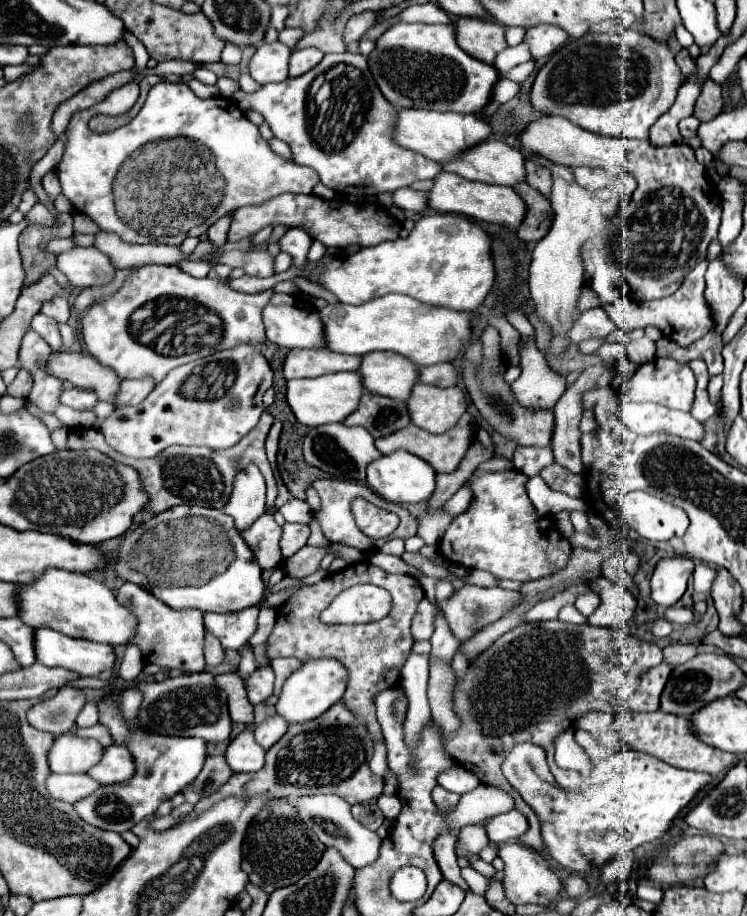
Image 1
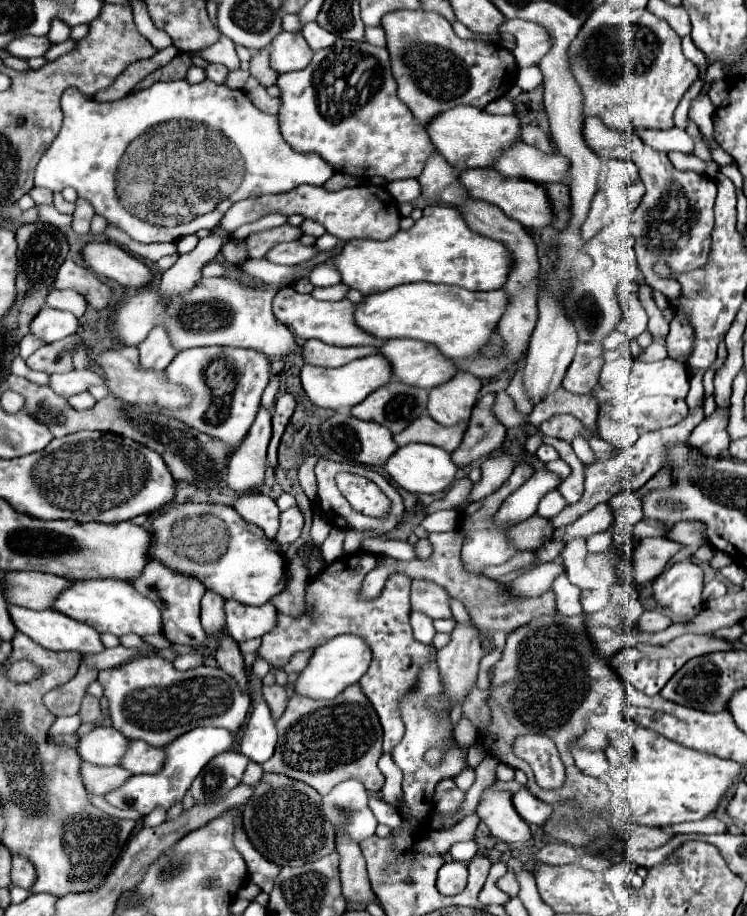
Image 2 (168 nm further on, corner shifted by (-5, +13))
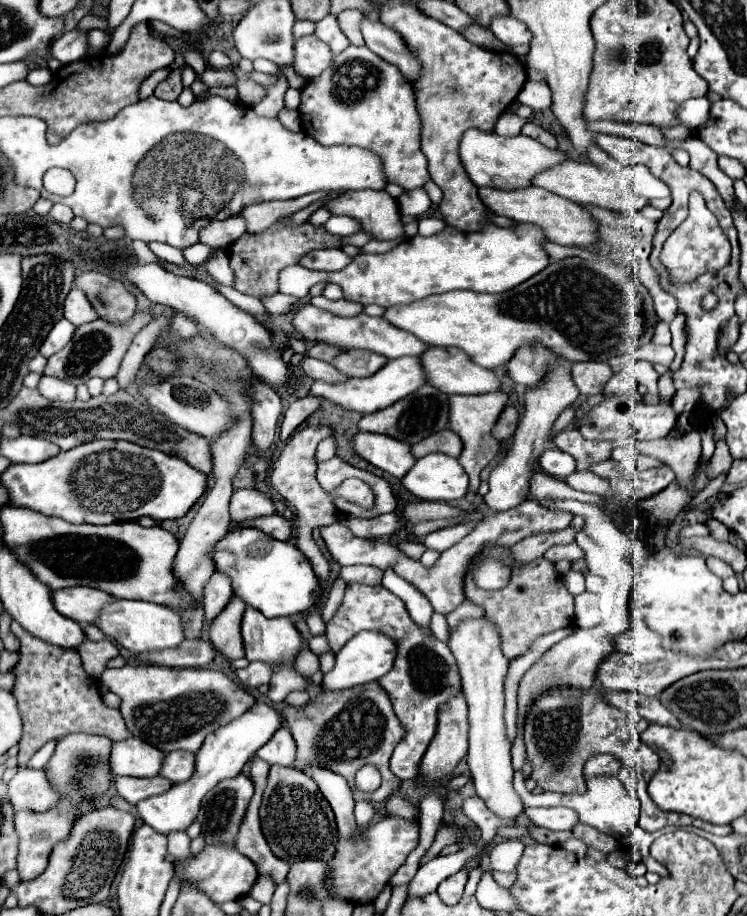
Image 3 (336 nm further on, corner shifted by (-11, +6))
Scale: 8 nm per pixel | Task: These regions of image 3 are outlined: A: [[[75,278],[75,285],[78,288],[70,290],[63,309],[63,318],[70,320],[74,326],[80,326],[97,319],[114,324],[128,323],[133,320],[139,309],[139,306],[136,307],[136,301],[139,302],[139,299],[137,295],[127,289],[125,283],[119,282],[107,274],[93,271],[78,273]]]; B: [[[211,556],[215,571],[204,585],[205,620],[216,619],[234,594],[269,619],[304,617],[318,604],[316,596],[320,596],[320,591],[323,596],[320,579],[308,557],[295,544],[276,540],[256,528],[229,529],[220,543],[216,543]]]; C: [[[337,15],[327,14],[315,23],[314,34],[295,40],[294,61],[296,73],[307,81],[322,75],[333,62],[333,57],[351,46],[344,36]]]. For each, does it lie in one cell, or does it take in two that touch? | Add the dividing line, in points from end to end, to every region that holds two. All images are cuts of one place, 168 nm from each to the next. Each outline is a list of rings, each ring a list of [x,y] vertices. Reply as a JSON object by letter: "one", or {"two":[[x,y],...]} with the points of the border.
{"A":{"two":[[78,288],[85,294],[99,318]]},"B":{"two":[[215,569],[217,568],[222,571],[230,579],[231,588],[234,593]]},"C":{"two":[[313,34],[321,39],[335,54]]}}

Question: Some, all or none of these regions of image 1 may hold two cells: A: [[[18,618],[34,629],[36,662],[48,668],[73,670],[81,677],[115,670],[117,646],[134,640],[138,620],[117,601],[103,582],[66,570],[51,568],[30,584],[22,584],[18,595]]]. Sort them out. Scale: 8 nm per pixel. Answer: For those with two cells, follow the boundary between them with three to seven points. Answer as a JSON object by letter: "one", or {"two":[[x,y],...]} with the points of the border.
{"A":{"two":[[33,628],[48,627],[72,637],[108,643],[114,647]]}}

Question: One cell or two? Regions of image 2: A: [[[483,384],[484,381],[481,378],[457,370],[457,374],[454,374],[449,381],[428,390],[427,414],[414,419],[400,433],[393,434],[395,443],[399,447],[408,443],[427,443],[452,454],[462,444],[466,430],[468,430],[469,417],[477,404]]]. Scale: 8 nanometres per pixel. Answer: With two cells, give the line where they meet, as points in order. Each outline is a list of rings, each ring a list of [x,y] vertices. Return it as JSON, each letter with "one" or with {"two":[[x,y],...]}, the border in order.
{"A":{"two":[[427,414],[440,424],[445,425],[451,425],[460,420],[467,421]]}}

